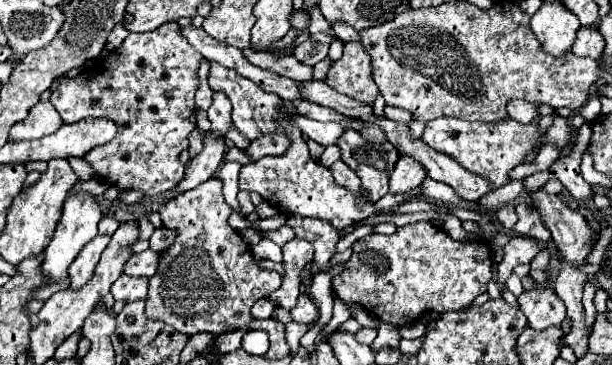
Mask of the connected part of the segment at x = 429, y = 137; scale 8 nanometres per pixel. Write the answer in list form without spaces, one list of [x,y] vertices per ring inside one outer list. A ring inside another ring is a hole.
[[[540,115],[530,121],[528,125],[522,125],[518,121],[514,121],[512,117],[494,121],[494,123],[484,123],[484,121],[464,121],[464,119],[452,119],[452,117],[438,117],[434,121],[430,121],[426,125],[426,131],[422,135],[422,141],[426,145],[430,145],[432,149],[438,149],[440,153],[446,153],[448,157],[454,157],[464,169],[470,169],[470,173],[484,177],[486,181],[490,181],[492,189],[498,189],[506,183],[510,183],[510,171],[524,163],[524,159],[534,153],[538,147],[544,145],[554,145],[556,149],[564,149],[570,147],[572,143],[572,127],[568,125],[566,117],[556,117],[552,127],[546,129],[544,133],[540,133],[538,129],[538,121]]]

